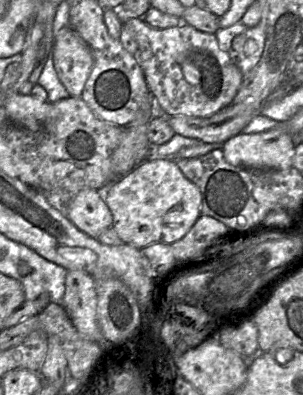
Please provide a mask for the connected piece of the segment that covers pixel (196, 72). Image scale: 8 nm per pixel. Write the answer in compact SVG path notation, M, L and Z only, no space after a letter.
M124 16L123 25L133 31L145 81L155 105L165 116L209 117L232 102L244 75L219 48L215 34L201 32L185 22L177 27L157 29L134 16Z

